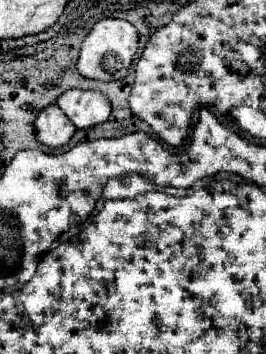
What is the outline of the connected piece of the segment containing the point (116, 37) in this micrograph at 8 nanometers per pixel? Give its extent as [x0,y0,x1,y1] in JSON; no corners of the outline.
[77,18,137,82]

